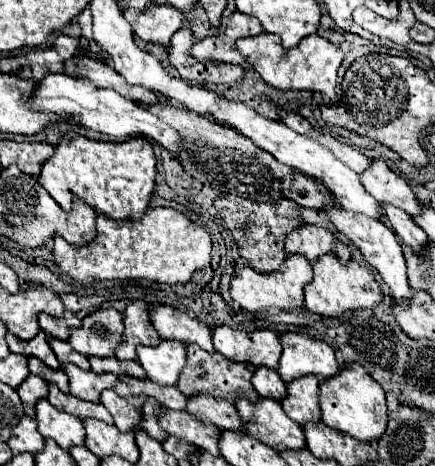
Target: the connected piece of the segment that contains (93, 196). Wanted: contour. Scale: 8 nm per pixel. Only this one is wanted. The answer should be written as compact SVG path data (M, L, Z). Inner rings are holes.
M68 131L66 135L60 137L52 159L48 159L42 165L42 171L38 175L38 183L54 197L54 201L64 211L70 211L72 199L80 197L96 213L110 215L112 219L140 219L148 209L148 203L154 191L154 179L156 179L156 157L154 157L152 145L144 137L132 137L128 141L110 143L110 141L92 141L74 131Z

